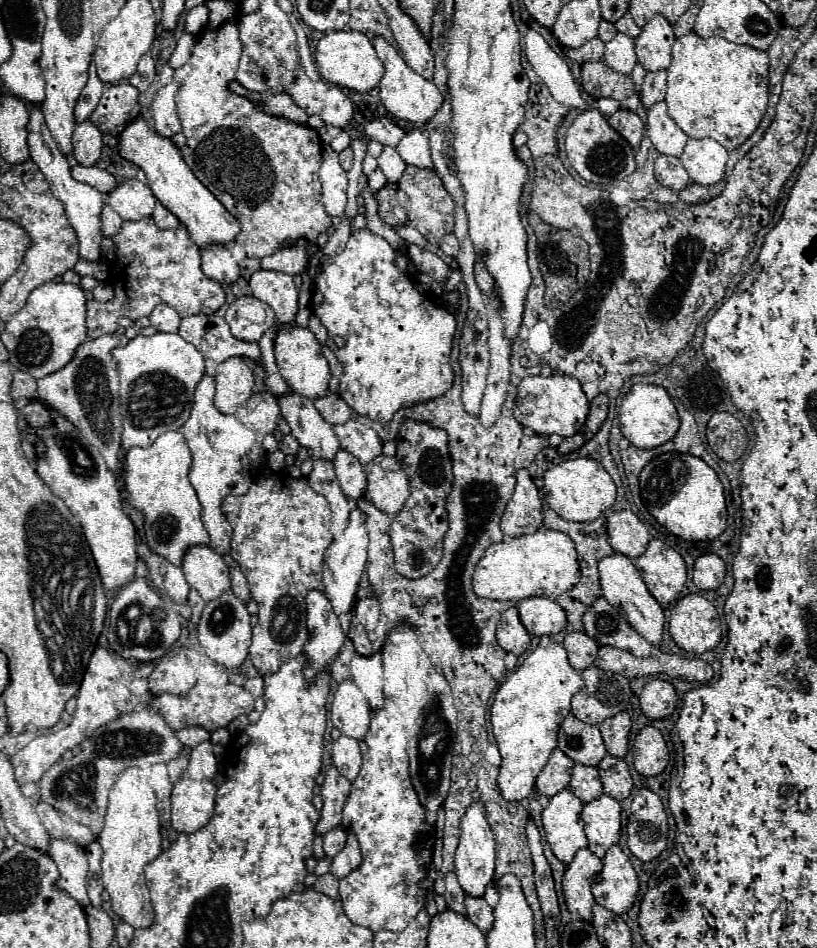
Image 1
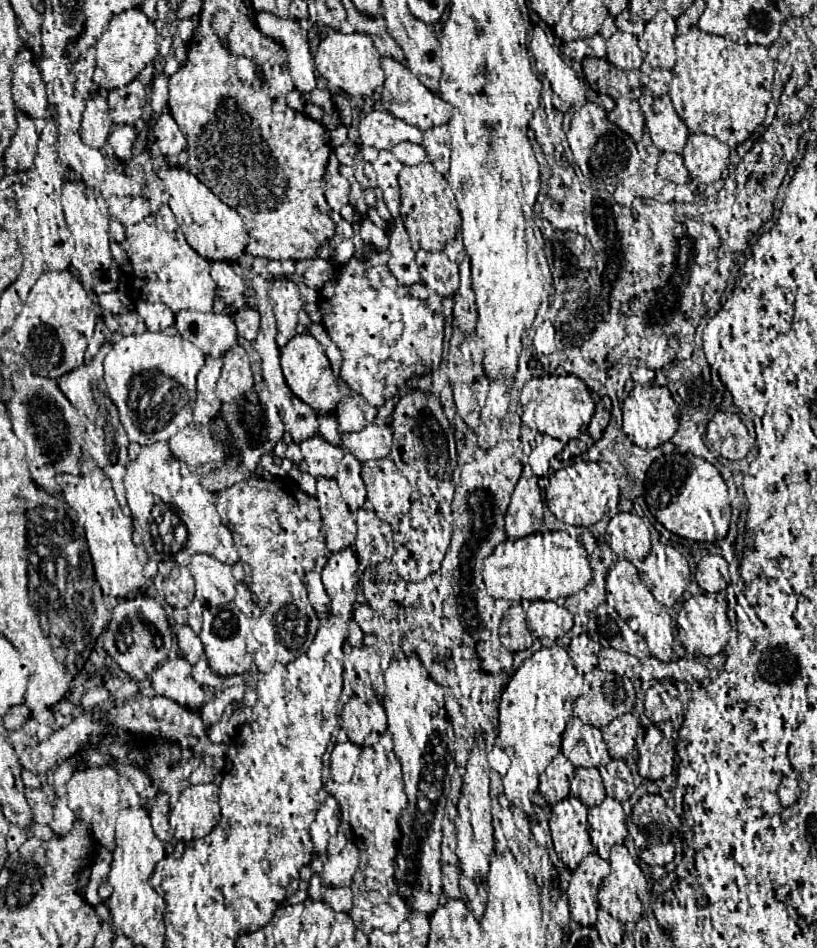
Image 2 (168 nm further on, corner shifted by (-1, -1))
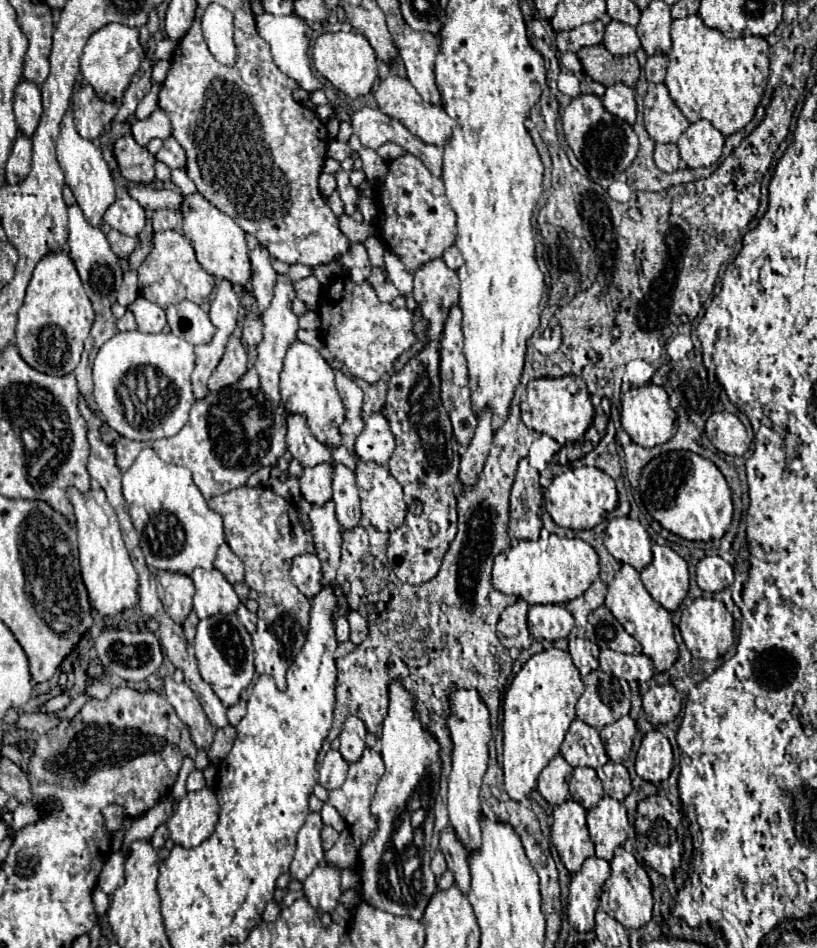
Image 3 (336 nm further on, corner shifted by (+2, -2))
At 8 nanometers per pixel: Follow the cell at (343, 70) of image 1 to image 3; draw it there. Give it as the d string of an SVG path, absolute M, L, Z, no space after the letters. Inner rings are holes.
M324 32L316 38L314 48L312 48L312 62L316 70L332 82L338 90L348 94L350 98L366 96L374 80L378 78L378 64L376 64L376 54L370 46L370 42L360 34L360 32Z

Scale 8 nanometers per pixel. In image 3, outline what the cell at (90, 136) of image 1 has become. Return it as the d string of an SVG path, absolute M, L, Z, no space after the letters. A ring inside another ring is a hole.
M84 86L74 98L74 124L82 138L96 140L104 132L104 128L116 116L118 106L114 102L106 102L96 96L92 86Z

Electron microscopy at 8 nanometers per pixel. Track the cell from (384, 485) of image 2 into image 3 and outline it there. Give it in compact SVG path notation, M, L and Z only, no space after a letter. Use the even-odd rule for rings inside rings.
M360 462L354 474L362 500L362 514L372 522L372 526L384 532L392 532L402 526L406 516L404 494L388 468L372 462Z

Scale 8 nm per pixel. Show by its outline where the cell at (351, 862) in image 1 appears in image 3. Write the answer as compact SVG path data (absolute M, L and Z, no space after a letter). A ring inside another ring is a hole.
M324 862L314 868L314 872L304 880L304 892L308 902L322 914L332 912L338 904L340 896L340 874L342 870L332 864Z

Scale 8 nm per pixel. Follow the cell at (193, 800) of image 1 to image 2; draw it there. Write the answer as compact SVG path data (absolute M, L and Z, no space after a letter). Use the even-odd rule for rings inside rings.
M213 783L189 785L181 791L175 807L169 811L171 833L177 841L205 837L219 823L217 787Z

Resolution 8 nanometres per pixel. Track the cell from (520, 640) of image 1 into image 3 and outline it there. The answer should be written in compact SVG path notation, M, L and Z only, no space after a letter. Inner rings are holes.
M518 600L516 604L508 606L498 622L500 642L504 648L530 648L530 632L526 626L526 612L528 604L524 600Z

